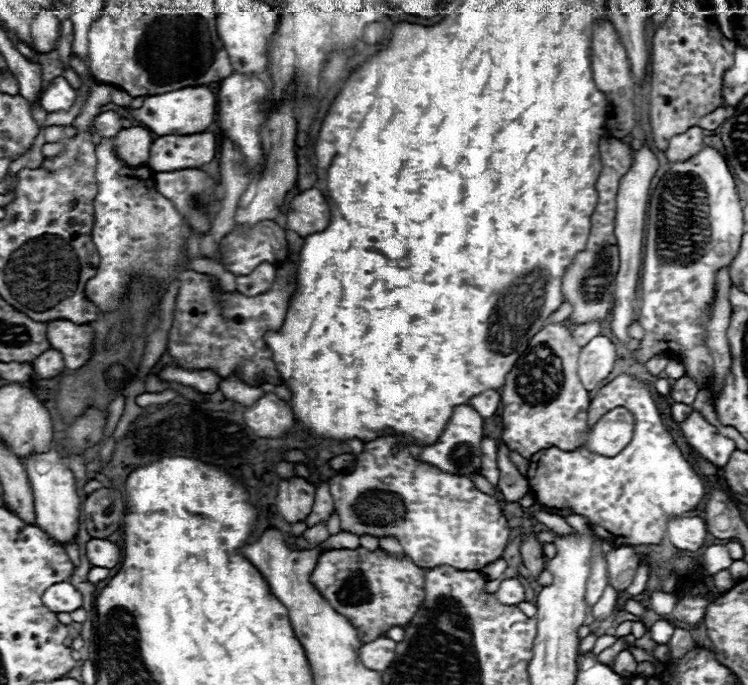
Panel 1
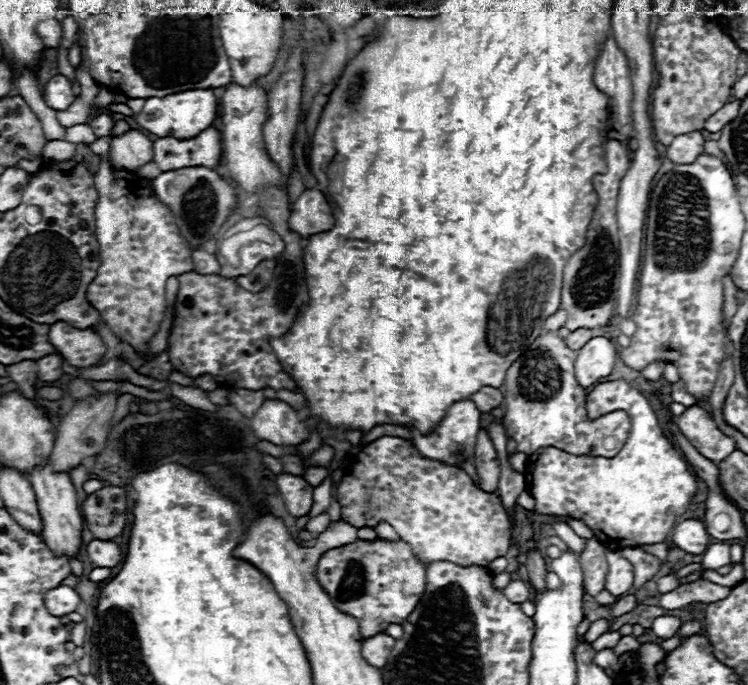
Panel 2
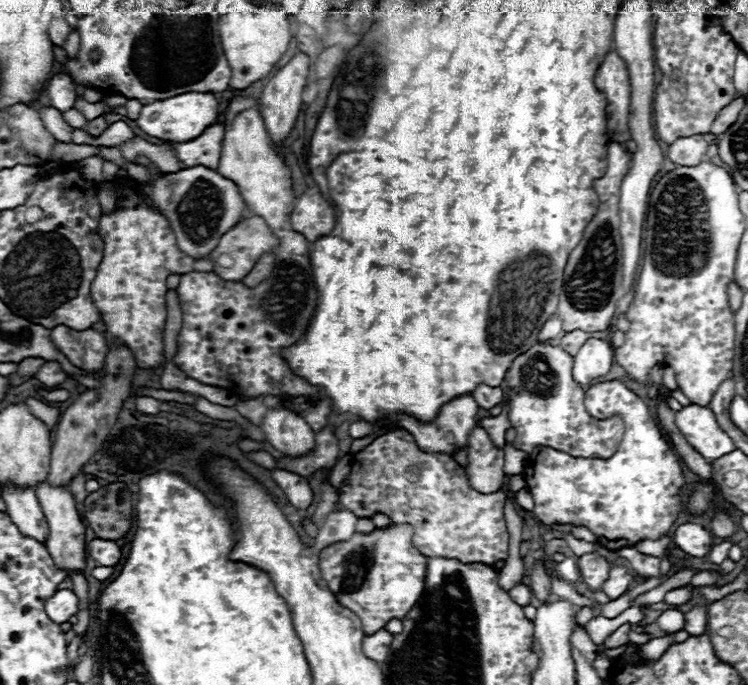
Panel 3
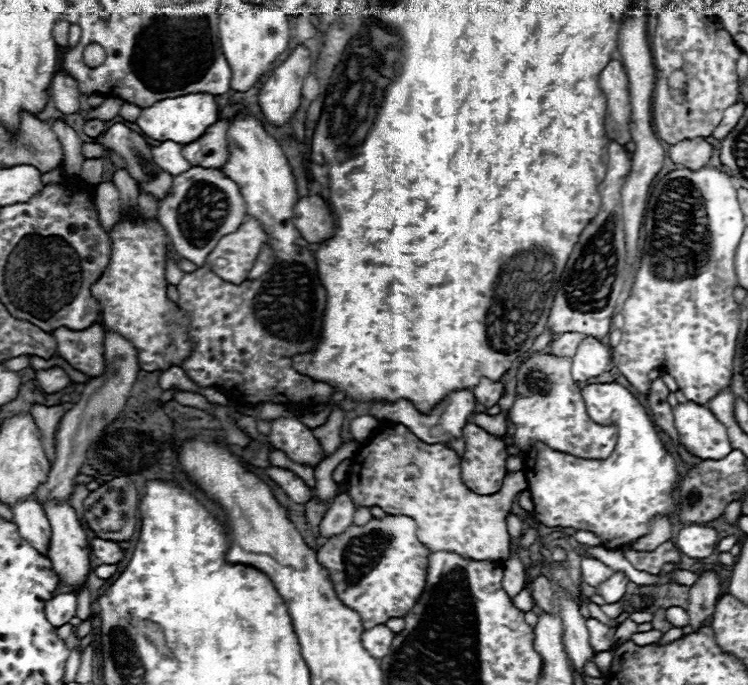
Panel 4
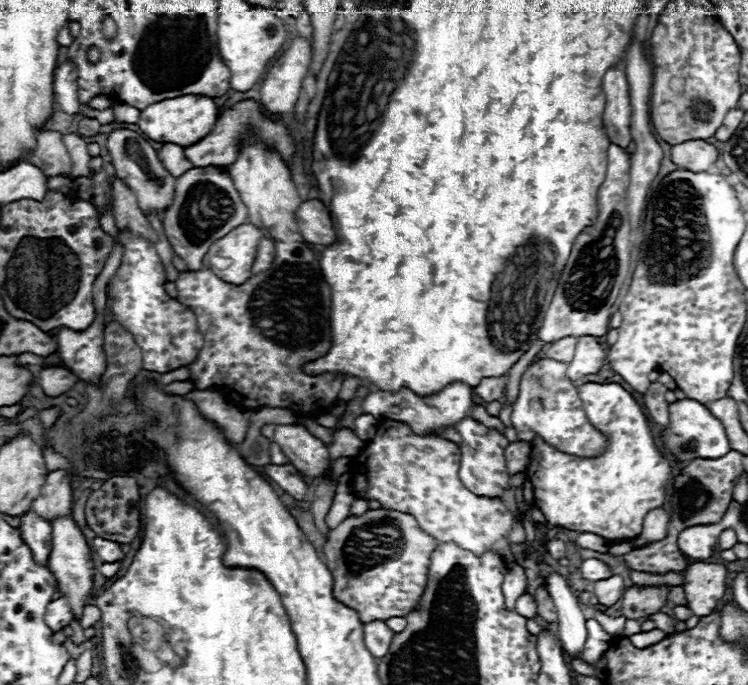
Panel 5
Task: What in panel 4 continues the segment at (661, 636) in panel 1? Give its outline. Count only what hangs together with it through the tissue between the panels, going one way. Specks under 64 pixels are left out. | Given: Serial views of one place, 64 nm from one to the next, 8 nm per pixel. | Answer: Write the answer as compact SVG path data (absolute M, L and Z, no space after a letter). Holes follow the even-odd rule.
M672 606L666 610L666 616L664 620L670 624L670 626L676 626L676 628L682 628L688 624L688 614L684 608L678 608L678 606Z

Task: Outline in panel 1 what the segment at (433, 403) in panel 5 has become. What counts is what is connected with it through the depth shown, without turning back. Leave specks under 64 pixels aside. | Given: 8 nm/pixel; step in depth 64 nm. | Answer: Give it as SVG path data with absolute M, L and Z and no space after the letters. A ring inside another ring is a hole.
M468 404L454 408L450 424L446 426L446 430L442 432L442 436L438 438L436 444L432 446L424 446L422 448L422 462L436 466L442 472L448 474L460 474L460 476L470 476L470 474L480 474L480 442L484 438L484 420L482 416L478 416L478 412L474 412L474 408L470 408Z

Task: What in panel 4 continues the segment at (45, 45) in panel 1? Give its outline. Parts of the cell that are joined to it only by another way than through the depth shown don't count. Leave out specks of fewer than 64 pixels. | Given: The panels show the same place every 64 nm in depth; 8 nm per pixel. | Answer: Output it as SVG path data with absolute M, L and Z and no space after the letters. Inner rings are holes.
M60 20L54 24L52 36L54 36L58 46L68 46L68 28L70 28L70 24L66 20Z

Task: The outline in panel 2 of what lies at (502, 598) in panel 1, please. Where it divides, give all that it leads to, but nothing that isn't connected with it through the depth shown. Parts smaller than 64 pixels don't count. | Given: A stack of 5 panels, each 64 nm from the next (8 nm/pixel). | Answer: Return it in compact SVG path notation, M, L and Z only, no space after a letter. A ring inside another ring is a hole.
M512 580L506 588L502 588L502 594L514 604L522 604L530 600L530 586L522 580Z

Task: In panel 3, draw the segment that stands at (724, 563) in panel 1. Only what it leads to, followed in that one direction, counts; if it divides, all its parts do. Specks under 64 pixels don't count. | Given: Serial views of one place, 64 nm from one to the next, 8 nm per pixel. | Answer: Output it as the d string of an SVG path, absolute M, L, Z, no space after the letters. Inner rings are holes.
M724 540L724 542L720 542L720 544L714 544L714 546L710 548L710 552L708 552L708 560L710 560L712 564L722 564L722 562L728 558L730 546L732 546L732 542L728 542L728 540Z

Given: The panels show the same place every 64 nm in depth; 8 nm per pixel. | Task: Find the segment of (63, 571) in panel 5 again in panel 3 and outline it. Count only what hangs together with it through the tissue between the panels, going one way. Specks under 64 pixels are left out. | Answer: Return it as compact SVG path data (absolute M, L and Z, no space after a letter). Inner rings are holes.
M46 480L36 484L34 486L36 490L36 496L38 496L38 502L40 502L40 508L46 516L46 522L48 522L48 538L46 538L46 548L52 556L52 560L60 566L60 568L66 568L68 572L78 568L82 570L86 566L86 540L84 540L84 522L76 510L76 502L74 502L74 496L68 488L64 486L50 486Z

